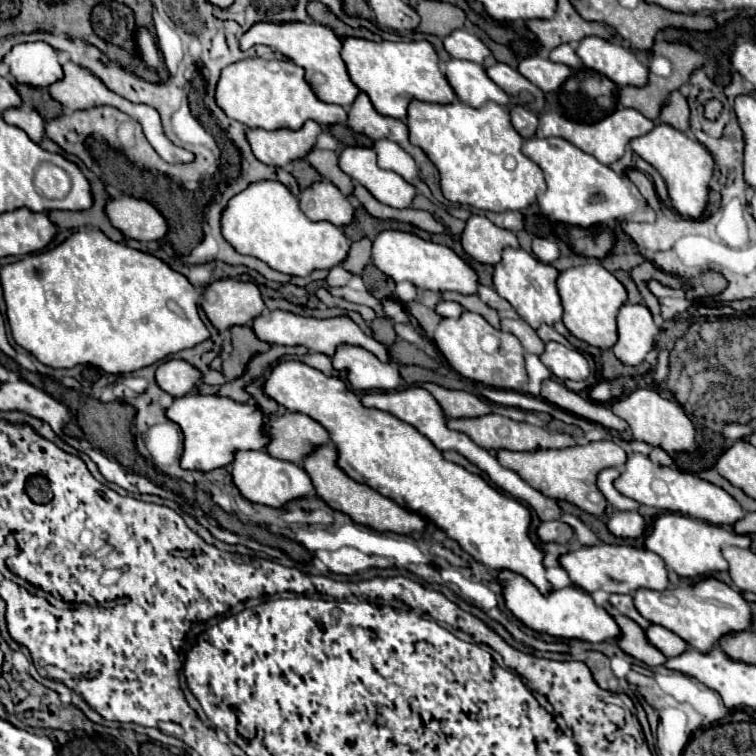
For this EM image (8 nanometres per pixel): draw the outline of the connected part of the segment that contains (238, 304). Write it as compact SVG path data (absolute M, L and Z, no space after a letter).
M219 279L205 287L201 307L209 321L223 331L233 325L249 325L257 315L261 315L265 303L255 283Z

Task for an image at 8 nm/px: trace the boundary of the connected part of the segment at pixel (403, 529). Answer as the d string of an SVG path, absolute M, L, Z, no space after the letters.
M321 445L317 447L315 451L311 451L305 461L303 461L303 469L307 471L307 475L311 477L313 481L313 487L317 491L317 495L333 509L333 511L341 511L345 515L349 515L355 523L359 525L365 525L365 527L371 527L375 531L391 531L391 533L401 533L401 535L409 535L413 531L425 531L425 521L403 509L401 505L397 505L393 499L389 497L383 497L381 493L377 493L375 489L363 485L363 483L357 483L353 481L351 477L347 477L337 465L335 465L335 459L337 459L337 451L333 449L333 445Z

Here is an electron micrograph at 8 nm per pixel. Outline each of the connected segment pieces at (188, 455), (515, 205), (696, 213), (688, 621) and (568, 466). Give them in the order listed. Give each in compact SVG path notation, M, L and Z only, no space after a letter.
M185 395L173 399L173 405L165 409L165 415L183 431L183 469L213 471L229 465L235 451L263 449L267 445L267 435L263 429L265 415L259 407L249 403L235 403L227 397L215 395Z
M459 99L447 105L411 101L407 109L407 127L409 127L409 141L421 147L425 155L433 161L433 165L439 169L441 191L445 199L449 199L451 203L469 205L481 211L497 211L497 213L515 211L531 207L537 201L537 191L545 189L541 167L521 153L523 137L513 129L509 109L495 101L487 101L483 107L477 109Z
M657 123L649 133L635 137L629 145L641 159L651 163L659 171L659 175L665 179L673 209L681 217L699 219L707 205L709 181L711 181L711 175L715 169L711 153L703 145L699 145L695 139L689 139L685 133L673 129L671 125L665 125L665 123Z
M713 577L697 583L695 587L677 587L665 591L639 589L635 593L635 607L647 621L677 633L683 641L691 643L691 647L699 651L709 651L709 647L713 647L717 639L729 631L751 627L751 605L737 589Z
M595 441L587 445L575 445L567 449L537 449L537 451L497 451L497 459L507 469L513 469L537 491L545 493L551 499L563 499L575 503L583 511L601 517L605 511L605 497L595 485L597 473L607 467L621 467L627 459L627 453L613 441Z

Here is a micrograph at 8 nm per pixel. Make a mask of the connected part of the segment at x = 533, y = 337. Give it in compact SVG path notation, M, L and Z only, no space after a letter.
M501 319L501 331L513 333L527 353L541 355L545 349L545 343L537 337L535 329L531 329L523 319Z

